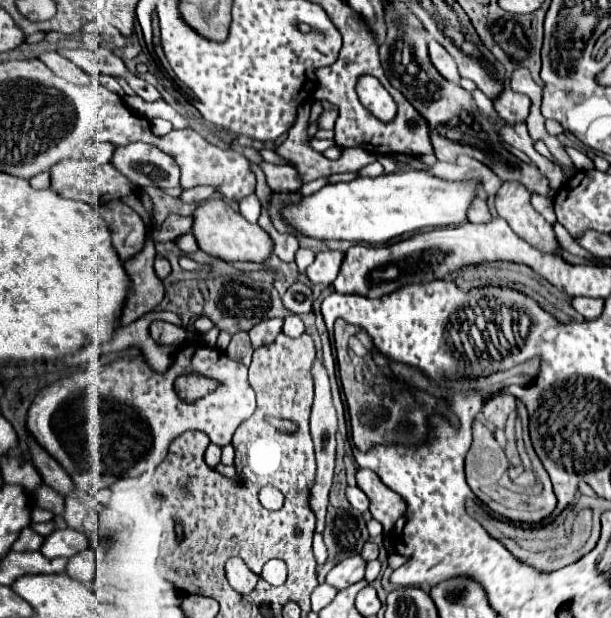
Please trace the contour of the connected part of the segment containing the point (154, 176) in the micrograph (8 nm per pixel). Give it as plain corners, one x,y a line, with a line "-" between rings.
133,142
129,146
117,146
113,166
139,186
157,186
157,188
179,186
177,162
169,154
161,152
157,146
151,144

